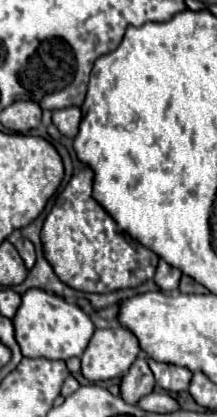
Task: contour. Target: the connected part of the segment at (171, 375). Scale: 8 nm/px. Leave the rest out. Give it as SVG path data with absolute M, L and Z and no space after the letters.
M149 359L149 367L155 375L155 381L161 389L171 391L171 393L179 393L179 391L187 391L189 381L191 381L191 371L185 367L177 367L177 365L167 365L167 363L157 363L153 359Z

